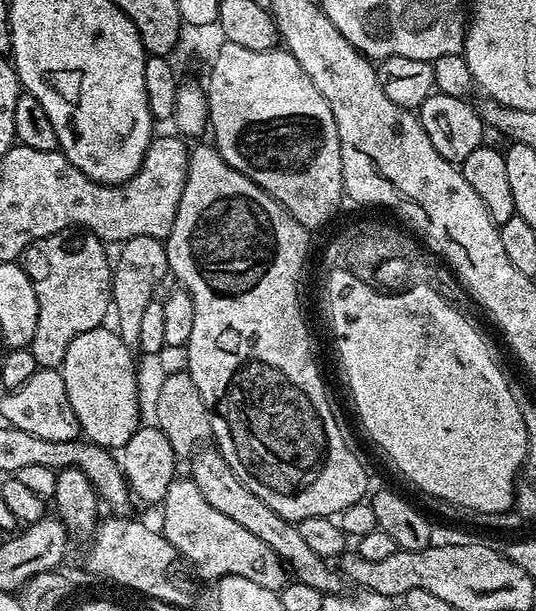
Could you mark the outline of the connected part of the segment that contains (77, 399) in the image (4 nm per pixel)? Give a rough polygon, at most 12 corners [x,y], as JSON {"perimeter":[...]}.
{"perimeter":[[77,335],[61,372],[79,432],[122,450],[141,424],[132,346]]}

